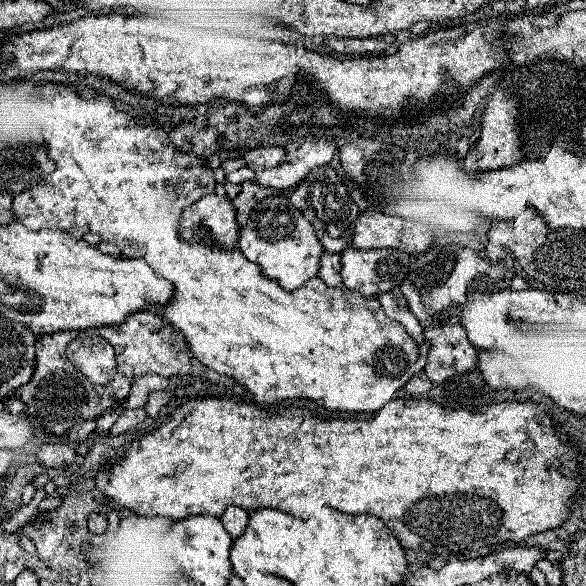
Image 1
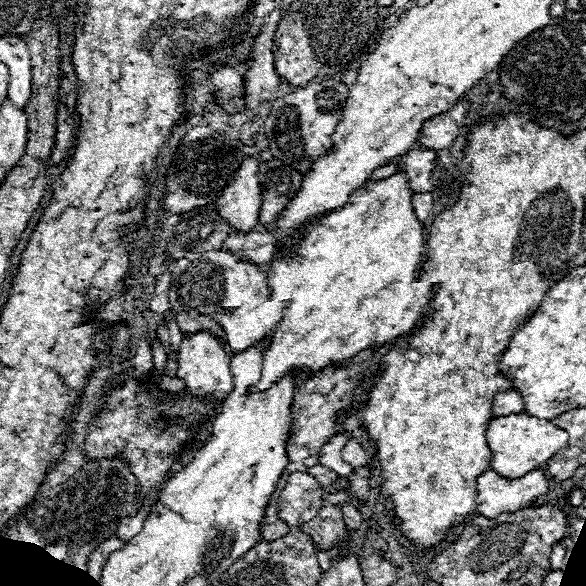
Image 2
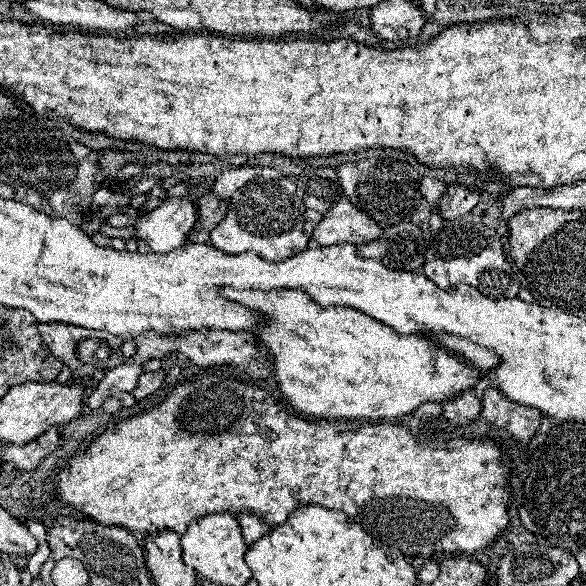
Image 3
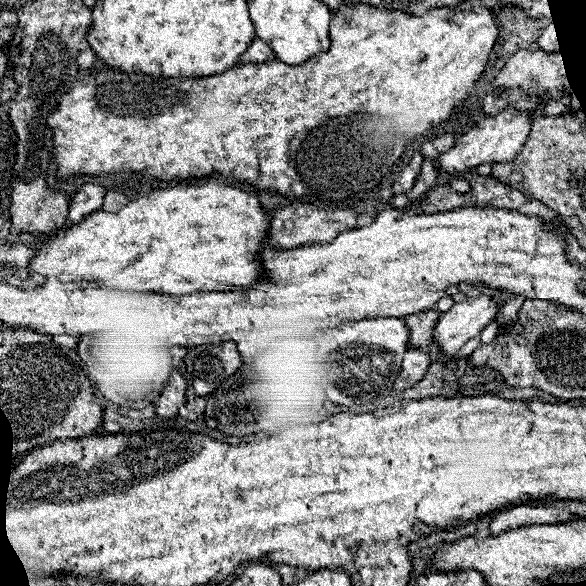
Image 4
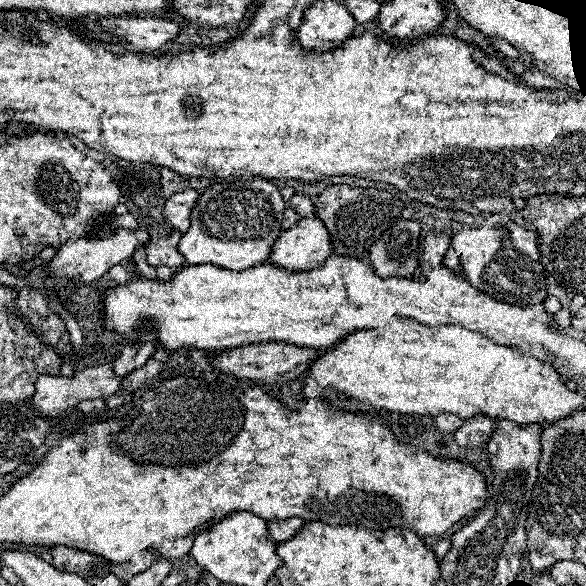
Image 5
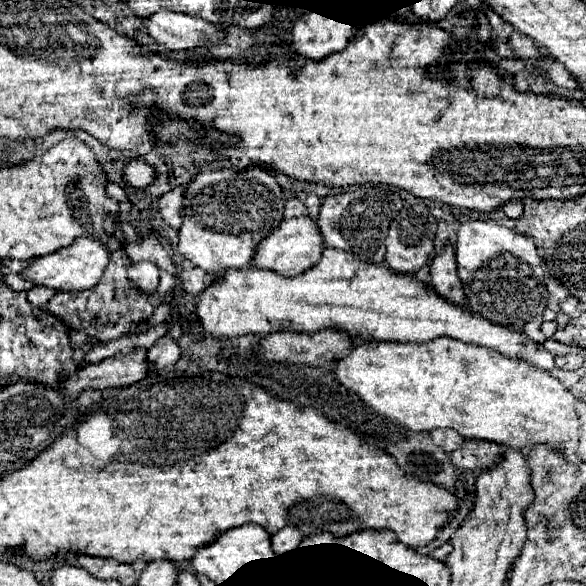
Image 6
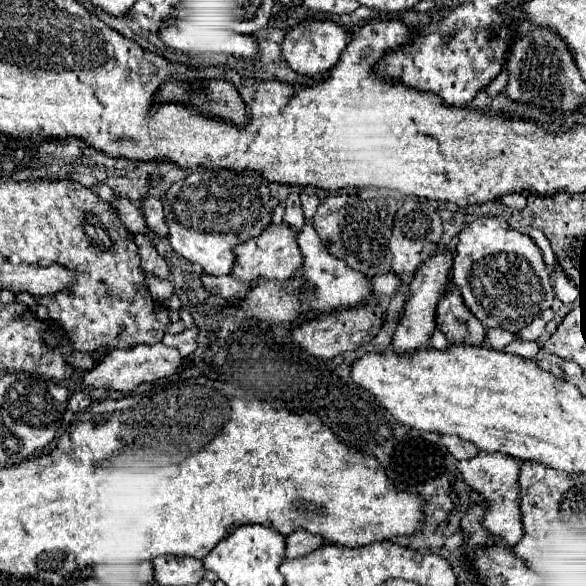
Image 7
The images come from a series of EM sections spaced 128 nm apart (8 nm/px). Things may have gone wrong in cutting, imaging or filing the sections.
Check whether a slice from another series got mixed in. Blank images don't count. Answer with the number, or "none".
none

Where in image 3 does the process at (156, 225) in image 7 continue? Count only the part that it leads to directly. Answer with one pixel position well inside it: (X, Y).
(231, 180)

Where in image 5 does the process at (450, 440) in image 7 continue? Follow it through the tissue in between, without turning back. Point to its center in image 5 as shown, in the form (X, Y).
(450, 424)

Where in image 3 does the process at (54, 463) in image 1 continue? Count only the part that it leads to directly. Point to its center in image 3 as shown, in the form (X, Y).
(24, 458)

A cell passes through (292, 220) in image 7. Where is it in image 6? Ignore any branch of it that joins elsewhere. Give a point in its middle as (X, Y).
(294, 208)

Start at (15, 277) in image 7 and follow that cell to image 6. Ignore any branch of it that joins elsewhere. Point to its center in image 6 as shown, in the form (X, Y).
(80, 267)

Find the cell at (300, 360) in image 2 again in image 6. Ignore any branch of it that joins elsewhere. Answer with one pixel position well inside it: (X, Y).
(450, 384)

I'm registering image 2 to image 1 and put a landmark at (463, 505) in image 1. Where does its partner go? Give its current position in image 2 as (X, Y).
(542, 204)

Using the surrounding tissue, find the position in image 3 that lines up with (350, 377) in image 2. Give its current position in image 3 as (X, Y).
(225, 363)

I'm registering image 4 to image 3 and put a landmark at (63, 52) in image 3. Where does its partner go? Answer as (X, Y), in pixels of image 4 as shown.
(583, 475)

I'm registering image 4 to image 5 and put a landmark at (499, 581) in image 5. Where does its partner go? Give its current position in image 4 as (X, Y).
(21, 50)

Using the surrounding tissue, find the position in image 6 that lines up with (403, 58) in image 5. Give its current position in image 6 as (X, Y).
(411, 50)

